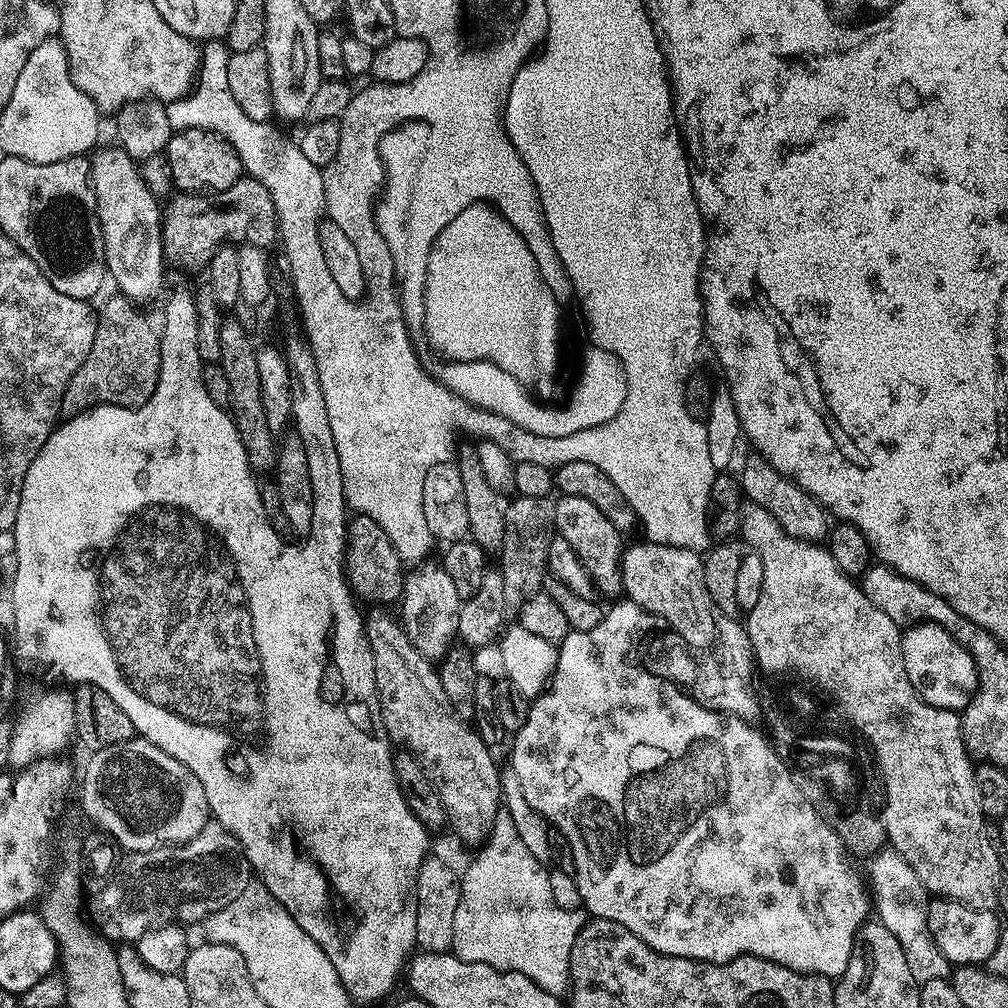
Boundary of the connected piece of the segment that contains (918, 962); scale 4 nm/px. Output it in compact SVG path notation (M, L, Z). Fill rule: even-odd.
M895 850L877 852L871 857L870 863L872 865L868 868L866 884L870 889L875 915L880 924L886 926L886 930L890 930L894 938L898 938L898 946L902 946L902 954L906 954L910 974L914 974L914 978L921 985L931 980L945 979L949 975L950 965L938 950L934 938L930 938L930 926L926 926L930 893L922 878L918 878L914 866L910 866L910 862L906 862L906 858L902 858L902 854Z

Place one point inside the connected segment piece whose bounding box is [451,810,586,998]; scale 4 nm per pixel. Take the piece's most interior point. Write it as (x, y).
(507, 918)

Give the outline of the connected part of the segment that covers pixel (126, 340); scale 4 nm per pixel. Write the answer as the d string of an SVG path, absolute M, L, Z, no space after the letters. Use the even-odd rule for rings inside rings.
M115 295L98 308L94 346L90 346L86 362L74 370L74 378L70 378L66 394L62 394L61 417L77 416L99 404L138 408L152 397L158 386L160 337L157 329L152 329L151 322L127 296Z

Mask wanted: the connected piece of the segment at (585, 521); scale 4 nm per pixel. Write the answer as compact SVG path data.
M561 495L559 499L555 501L555 531L566 538L566 542L570 542L570 550L578 554L582 566L586 566L586 574L590 574L596 583L597 593L601 597L619 597L624 591L623 572L620 569L622 533L616 529L614 522L610 522L610 518L606 518L606 514L602 514L602 510L598 510L598 506L594 506L594 502L577 496Z

